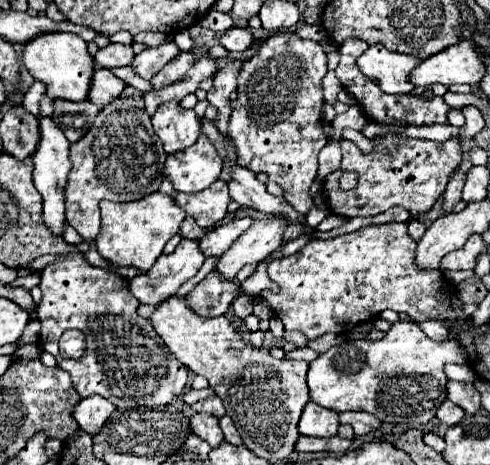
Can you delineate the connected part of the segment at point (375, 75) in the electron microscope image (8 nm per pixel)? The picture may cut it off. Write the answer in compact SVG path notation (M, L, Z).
M372 45L356 59L360 71L390 95L404 95L414 89L408 75L418 63L416 57L392 53L384 45Z

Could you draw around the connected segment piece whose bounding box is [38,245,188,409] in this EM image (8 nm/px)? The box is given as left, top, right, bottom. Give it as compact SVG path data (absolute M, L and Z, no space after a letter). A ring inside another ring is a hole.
M76 245L58 255L58 261L46 265L40 277L44 295L38 307L42 323L40 347L60 361L60 369L70 373L80 399L96 393L112 401L116 409L126 409L130 403L132 407L142 405L150 409L168 405L184 391L188 369L168 353L152 323L138 315L140 303L130 293L126 279L114 271L92 267ZM68 329L80 329L86 335L86 353L76 361L62 359L58 353L58 339Z

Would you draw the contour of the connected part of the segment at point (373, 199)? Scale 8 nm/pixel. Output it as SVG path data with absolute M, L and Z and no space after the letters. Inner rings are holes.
M388 133L384 137L374 137L372 141L374 141L374 149L368 155L362 155L362 151L352 141L344 139L340 143L340 147L342 147L342 167L340 167L340 171L330 173L324 179L324 187L322 187L322 195L328 203L328 209L334 215L340 215L340 217L346 217L346 219L350 219L350 217L370 217L370 215L378 215L378 213L388 211L390 207L400 205L406 211L410 211L410 219L418 219L418 217L422 217L424 213L428 213L432 209L432 205L438 201L438 197L442 197L450 173L462 161L460 139L448 139L446 143L438 143L438 141L412 139L412 137L406 137L406 135L398 137L398 133ZM342 171L356 171L360 175L358 185L352 191L342 191L338 187L338 177L340 177Z

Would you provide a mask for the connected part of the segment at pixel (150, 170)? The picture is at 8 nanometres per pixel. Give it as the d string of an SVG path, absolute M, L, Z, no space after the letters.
M104 109L90 131L78 143L70 145L70 161L72 171L66 187L66 223L86 241L94 241L100 231L98 203L102 199L138 201L156 193L164 179L166 151L144 109Z

